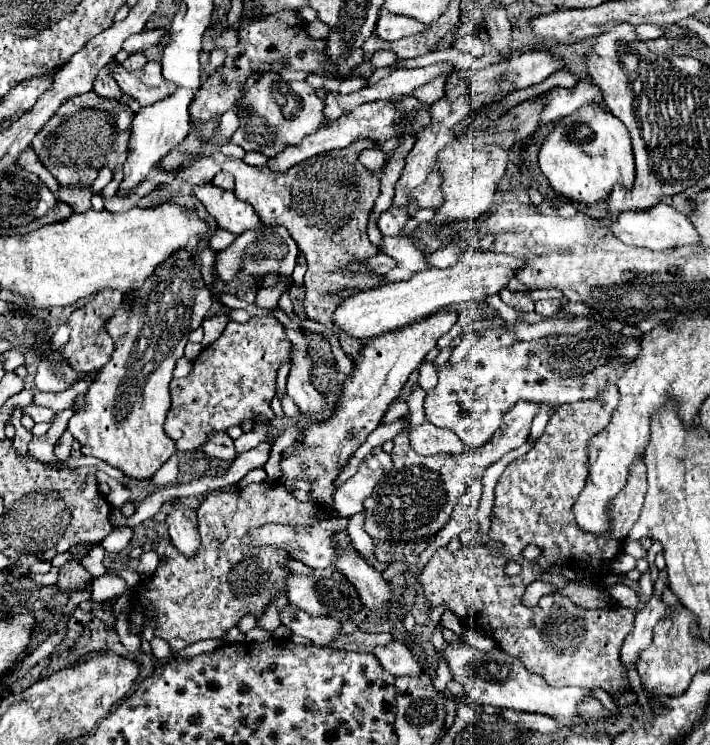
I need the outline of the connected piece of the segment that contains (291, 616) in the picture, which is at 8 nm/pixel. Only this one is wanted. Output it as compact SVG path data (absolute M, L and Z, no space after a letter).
M290 604L284 612L282 612L282 624L288 626L292 630L292 634L302 636L312 640L316 646L328 646L330 642L334 642L340 634L344 634L342 624L338 624L332 618L312 618L306 612L302 612L300 608L296 608L294 604Z

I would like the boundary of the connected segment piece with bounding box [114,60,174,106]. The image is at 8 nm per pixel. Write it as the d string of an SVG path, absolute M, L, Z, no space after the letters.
M150 60L142 70L136 72L128 72L118 66L114 70L114 78L122 92L138 100L140 106L164 100L164 96L170 96L170 92L174 92L174 84L162 76L162 66L156 60Z

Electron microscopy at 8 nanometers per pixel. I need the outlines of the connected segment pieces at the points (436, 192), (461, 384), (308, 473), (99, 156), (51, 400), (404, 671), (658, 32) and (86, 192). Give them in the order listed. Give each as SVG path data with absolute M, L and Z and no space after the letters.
M438 170L430 172L426 182L414 190L414 198L416 198L420 208L438 208L444 200L444 196L442 196L442 174Z
M604 326L588 328L574 336L514 342L500 350L474 350L464 362L438 368L438 386L424 398L426 418L434 426L452 430L466 446L478 448L494 436L502 416L518 400L536 402L540 408L558 408L594 398L606 384L614 384L622 376L622 368L636 360L638 352L640 338L626 338Z
M432 314L426 320L414 322L398 332L390 332L374 338L364 350L362 360L354 364L356 372L342 386L342 400L336 408L336 414L322 422L312 424L304 432L306 450L294 450L282 460L282 476L280 480L290 488L298 500L318 502L324 506L332 506L332 480L338 476L340 468L346 464L350 454L358 450L358 446L366 440L366 436L378 428L384 418L388 406L400 396L402 386L406 384L410 372L422 364L424 356L436 348L438 338L448 332L456 322L456 314Z
M96 92L72 96L50 116L42 130L34 136L32 148L38 160L50 170L58 184L92 184L102 166L122 166L128 152L130 120L134 112L120 100L104 100Z
M97 371L87 373L84 378L68 390L58 393L36 392L33 397L33 404L52 409L57 416L65 409L71 407L79 394L85 394L93 380L96 378Z
M392 642L388 646L374 650L382 668L394 676L420 676L424 674L424 666L414 658L410 648L404 642Z
M640 24L636 26L636 38L640 42L646 42L646 40L656 40L660 36L664 36L666 30L664 26L658 26L658 24Z
M60 188L56 194L58 200L66 202L72 206L74 212L86 212L90 210L90 198L92 198L92 190L90 188Z

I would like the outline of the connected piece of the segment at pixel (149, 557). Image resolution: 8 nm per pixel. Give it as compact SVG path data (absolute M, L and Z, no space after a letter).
M154 550L144 552L139 557L137 573L141 577L151 576L155 572L158 563L159 563L159 557Z

